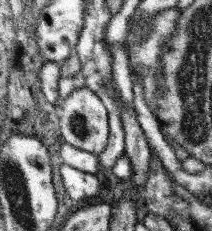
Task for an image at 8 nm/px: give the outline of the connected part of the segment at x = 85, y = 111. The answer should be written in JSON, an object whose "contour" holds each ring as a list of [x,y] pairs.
{"contour":[[[87,85],[75,88],[62,102],[57,115],[60,135],[65,142],[93,154],[102,154],[110,145],[110,112],[101,97]]]}

